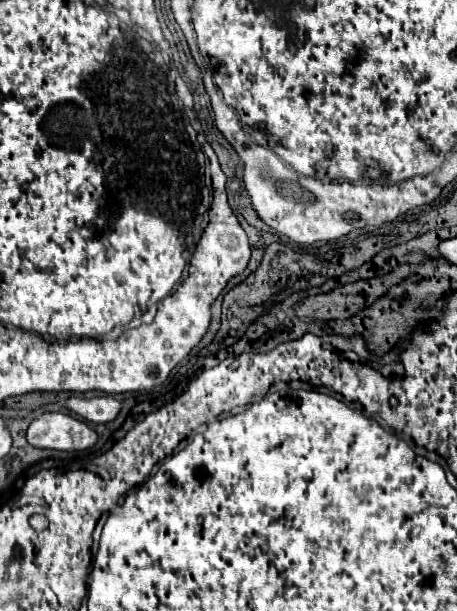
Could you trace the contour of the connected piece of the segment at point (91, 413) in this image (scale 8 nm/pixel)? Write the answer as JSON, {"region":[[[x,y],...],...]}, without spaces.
{"region":[[[70,396],[66,400],[66,406],[76,412],[78,416],[82,416],[88,422],[94,424],[106,424],[112,422],[120,410],[122,410],[122,402],[112,398],[112,396],[98,396],[98,398],[80,398],[80,396]]]}

